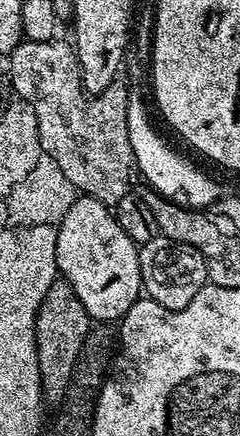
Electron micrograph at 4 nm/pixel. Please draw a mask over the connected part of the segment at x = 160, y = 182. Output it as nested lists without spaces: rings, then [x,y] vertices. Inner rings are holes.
[[[134,101],[126,105],[126,128],[128,141],[132,141],[132,153],[136,171],[150,182],[149,186],[163,199],[185,205],[191,209],[206,209],[216,201],[216,181],[198,167],[193,167],[182,155],[177,155],[164,140],[158,136],[156,128],[150,124],[146,111]]]

